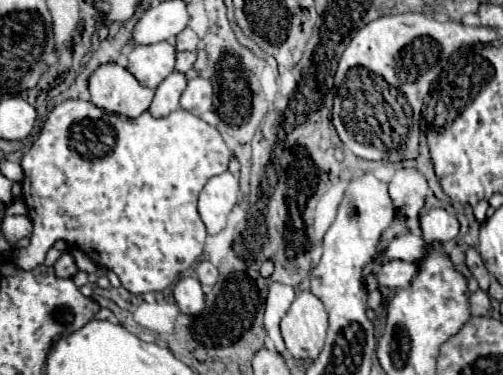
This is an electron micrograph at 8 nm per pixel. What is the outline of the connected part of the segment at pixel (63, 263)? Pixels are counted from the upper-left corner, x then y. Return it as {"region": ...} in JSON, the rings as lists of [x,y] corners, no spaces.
{"region":[[[63,252],[63,256],[55,262],[55,274],[59,278],[73,278],[77,274],[77,266],[75,266],[75,260],[69,252]]]}

